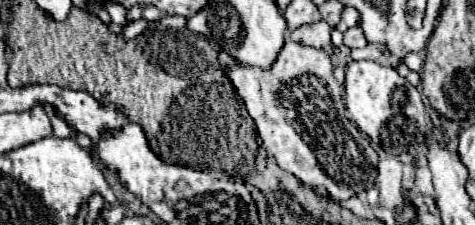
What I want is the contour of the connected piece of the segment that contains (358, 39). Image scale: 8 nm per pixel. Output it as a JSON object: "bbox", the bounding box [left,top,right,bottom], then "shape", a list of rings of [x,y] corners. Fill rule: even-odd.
{"bbox":[343,26,367,48],"shape":[[[359,26],[355,28],[349,28],[345,34],[343,34],[343,44],[349,46],[349,48],[363,48],[367,44],[363,32],[359,30]]]}

